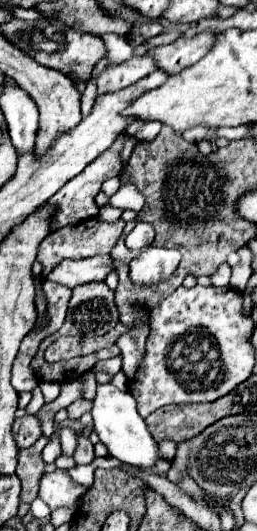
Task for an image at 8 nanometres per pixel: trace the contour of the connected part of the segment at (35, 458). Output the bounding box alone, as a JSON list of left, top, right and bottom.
[16,436,48,504]

